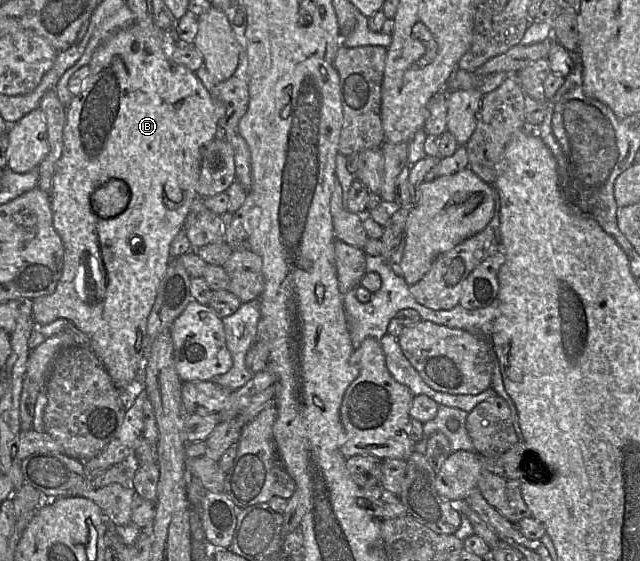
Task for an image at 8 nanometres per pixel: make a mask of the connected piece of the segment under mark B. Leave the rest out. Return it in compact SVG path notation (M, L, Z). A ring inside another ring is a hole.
M148 17L147 20L137 21L127 28L118 30L93 53L88 64L90 72L85 80L83 89L78 95L73 96L67 108L66 123L63 131L63 151L57 161L50 190L53 226L64 245L62 275L55 291L51 295L33 299L32 305L32 315L36 324L46 325L59 318L63 318L71 321L77 329L86 334L89 338L89 348L99 358L115 387L119 390L125 390L134 380L139 367L144 364L147 348L150 345L147 334L147 321L161 281L172 260L171 243L175 236L183 230L190 206L199 197L196 192L196 186L200 175L201 148L216 138L218 120L226 112L225 105L207 91L195 72L172 60L173 44L176 44L176 41L172 30L162 30L153 23L151 17ZM112 179L120 179L128 184L131 189L131 200L128 208L120 216L116 218L104 218L94 211L91 196L97 188Z

